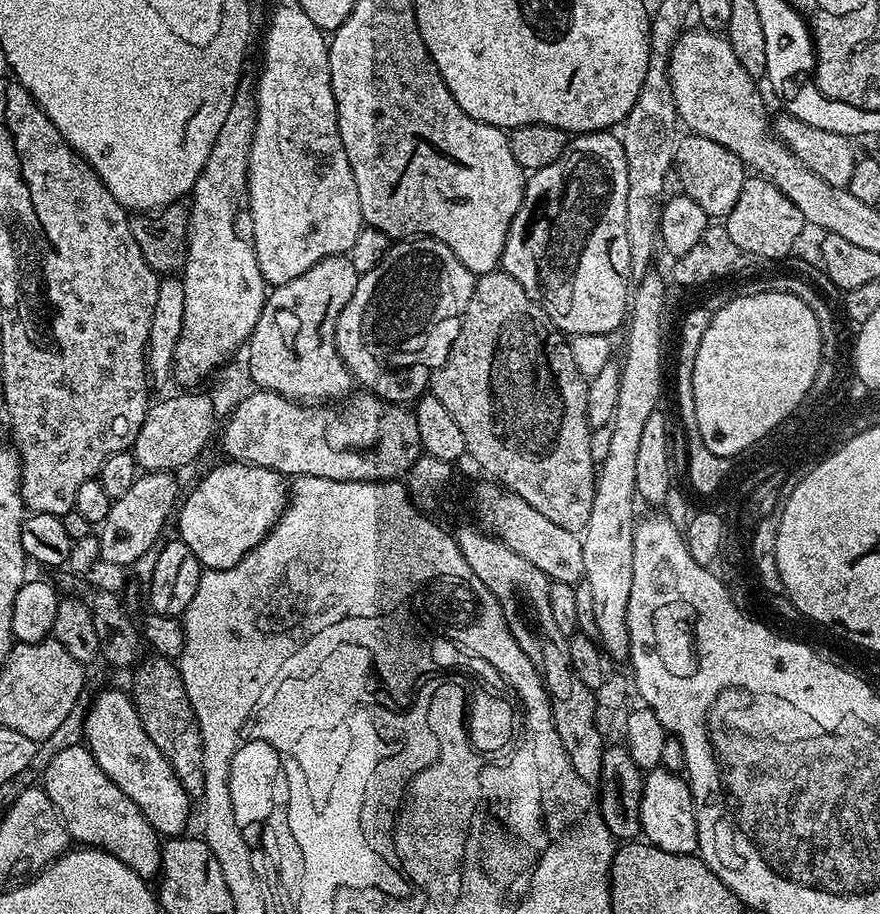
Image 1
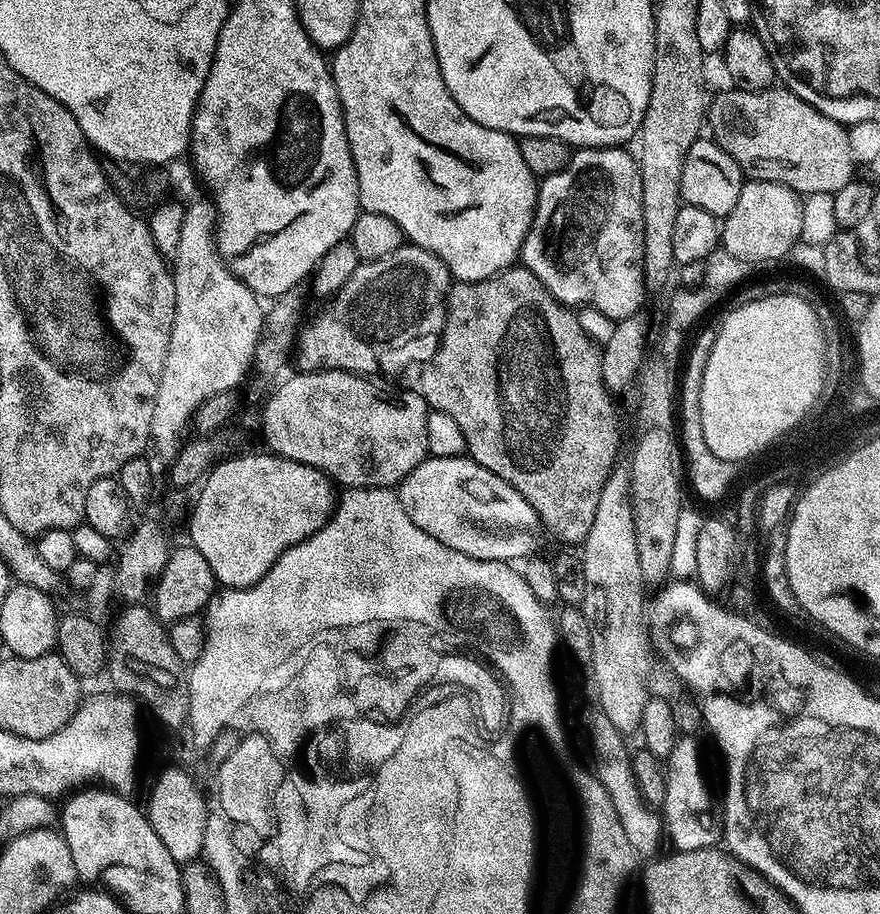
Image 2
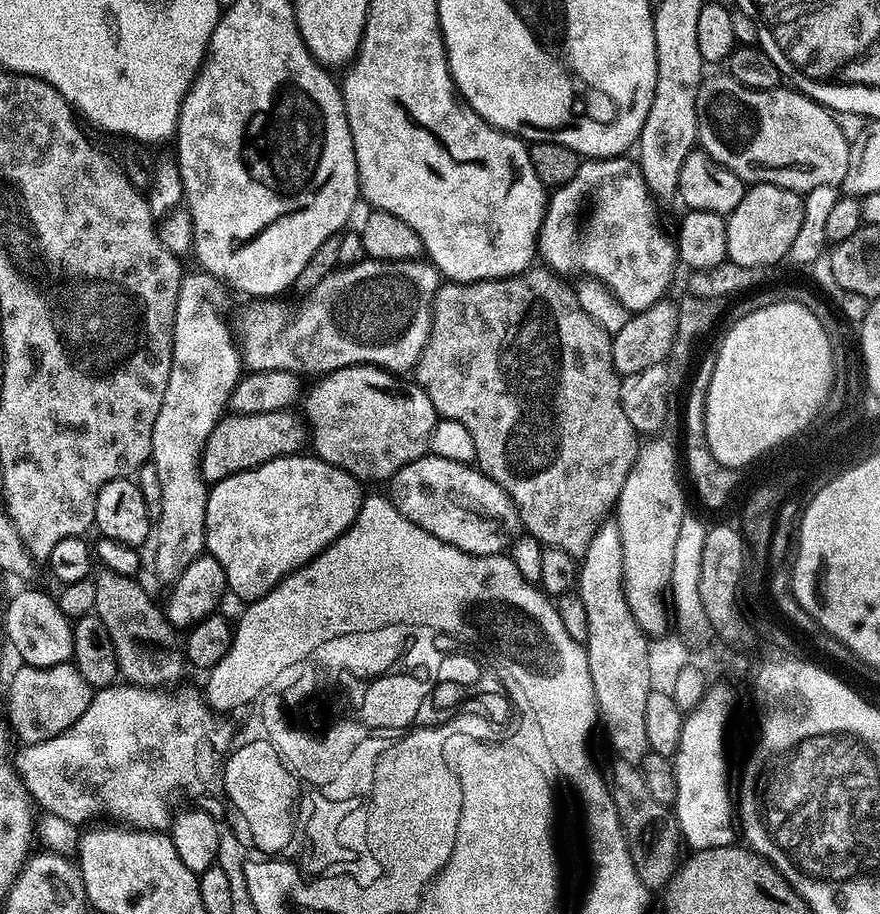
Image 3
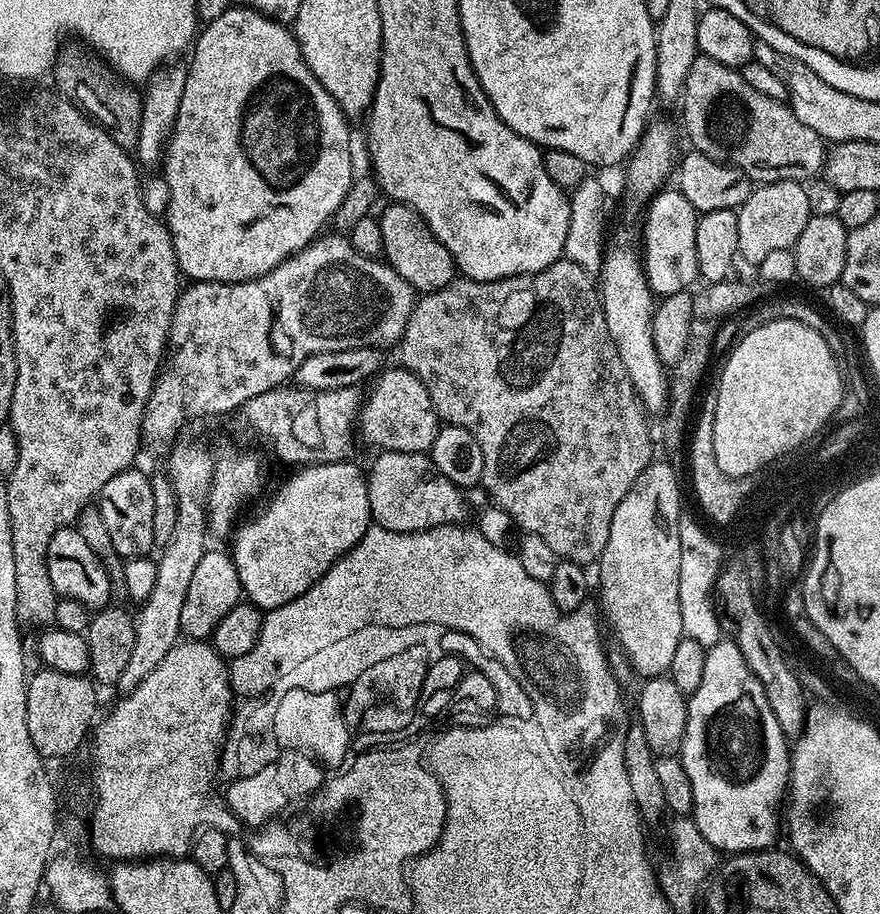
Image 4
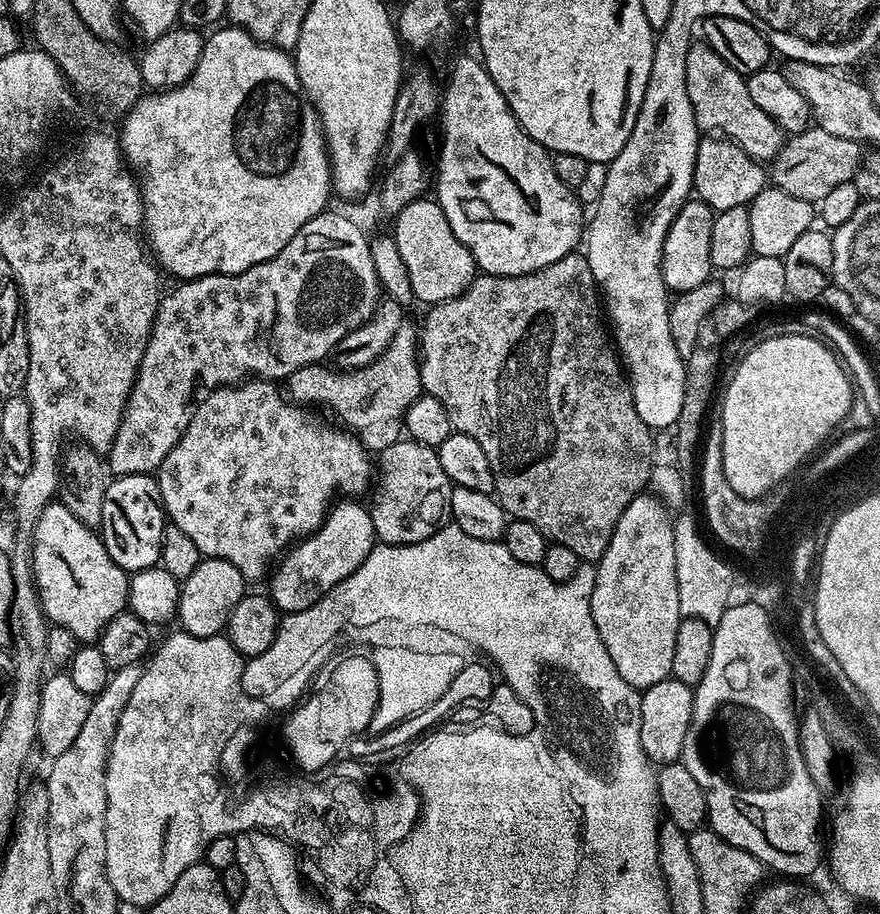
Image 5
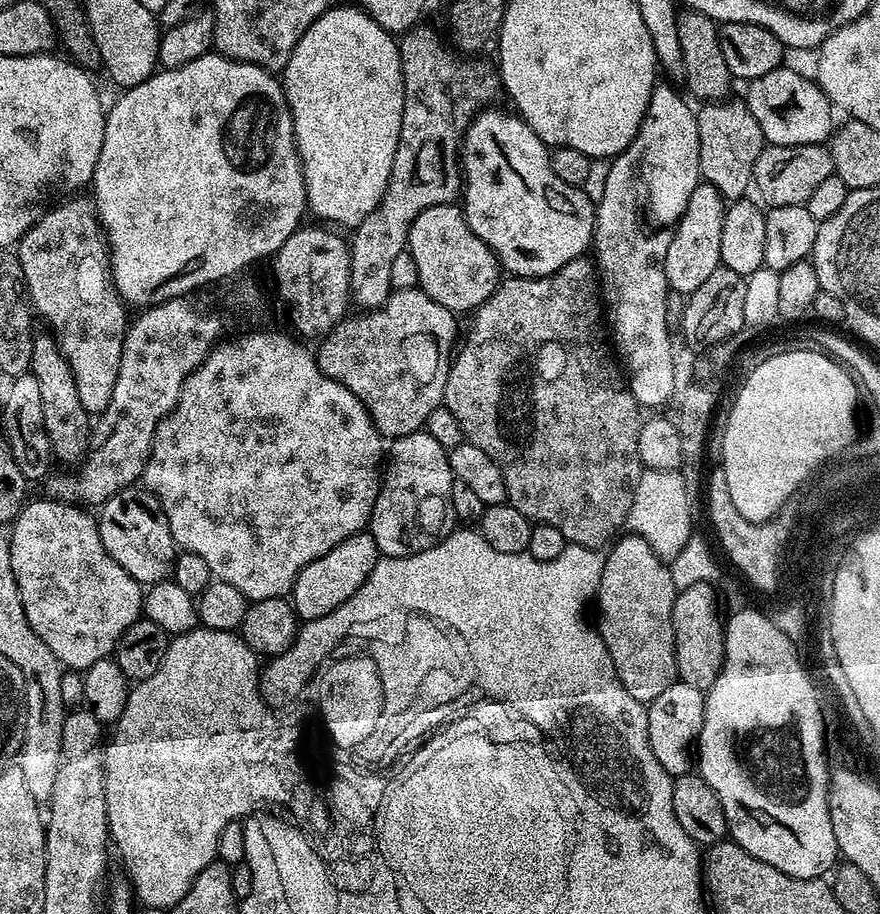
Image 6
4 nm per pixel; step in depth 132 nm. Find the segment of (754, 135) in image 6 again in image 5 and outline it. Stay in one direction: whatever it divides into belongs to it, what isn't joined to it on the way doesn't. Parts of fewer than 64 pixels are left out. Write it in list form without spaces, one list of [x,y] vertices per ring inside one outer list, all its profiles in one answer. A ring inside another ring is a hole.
[[[704,138],[696,151],[692,186],[698,199],[713,213],[730,210],[734,206],[747,206],[766,186],[766,168],[730,140]]]

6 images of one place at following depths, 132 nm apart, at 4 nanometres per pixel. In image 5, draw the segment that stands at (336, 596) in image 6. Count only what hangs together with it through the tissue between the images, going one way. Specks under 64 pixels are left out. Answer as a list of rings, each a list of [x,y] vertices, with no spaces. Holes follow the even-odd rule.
[[[333,503],[320,527],[287,549],[279,563],[271,569],[270,595],[272,603],[281,613],[301,612],[314,606],[314,602],[338,586],[338,582],[350,578],[350,574],[354,574],[354,570],[366,562],[370,550],[376,547],[378,541],[371,511],[365,505],[363,508],[360,504],[340,503]]]

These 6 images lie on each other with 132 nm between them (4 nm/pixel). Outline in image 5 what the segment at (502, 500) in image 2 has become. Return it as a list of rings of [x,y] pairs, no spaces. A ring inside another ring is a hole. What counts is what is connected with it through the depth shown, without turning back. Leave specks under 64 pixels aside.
[[[401,438],[394,442],[394,446],[386,446],[378,460],[380,468],[378,464],[370,492],[370,511],[377,541],[382,544],[417,544],[444,527],[449,519],[450,494],[454,485],[446,470],[442,470],[439,451],[419,444],[417,440]]]

